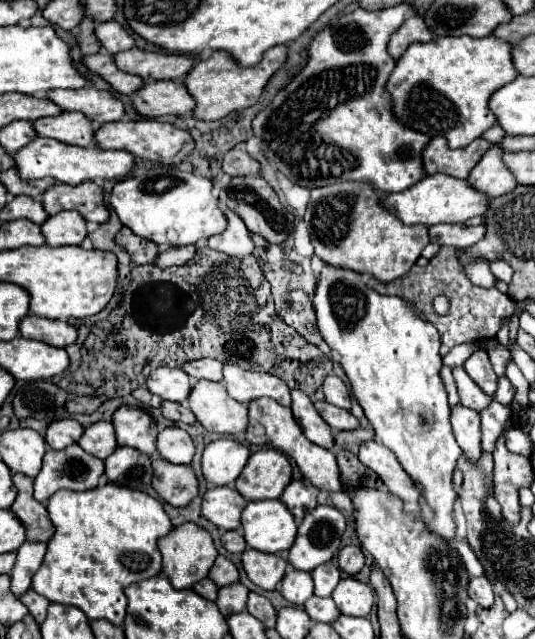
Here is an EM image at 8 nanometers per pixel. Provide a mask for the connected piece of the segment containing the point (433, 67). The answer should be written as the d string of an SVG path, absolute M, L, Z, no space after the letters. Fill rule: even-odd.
M488 35L482 39L476 37L436 37L428 43L412 43L406 53L398 59L394 73L388 79L388 91L394 99L394 111L402 123L408 127L422 131L426 135L442 135L448 139L448 145L452 149L460 149L470 145L474 139L482 137L484 131L488 131L492 125L498 123L496 115L490 111L488 101L498 87L504 87L506 83L514 81L518 77L518 69L512 61L512 43Z

